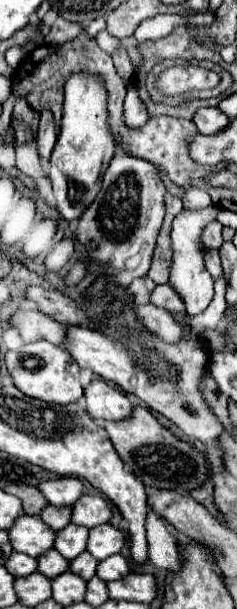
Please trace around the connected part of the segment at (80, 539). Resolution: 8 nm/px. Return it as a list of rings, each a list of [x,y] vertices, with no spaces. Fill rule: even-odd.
[[[69,523],[69,527],[63,527],[63,529],[57,533],[57,541],[55,541],[53,547],[55,547],[61,555],[65,555],[65,559],[71,561],[71,559],[75,559],[79,553],[85,551],[87,535],[89,535],[89,529]]]

